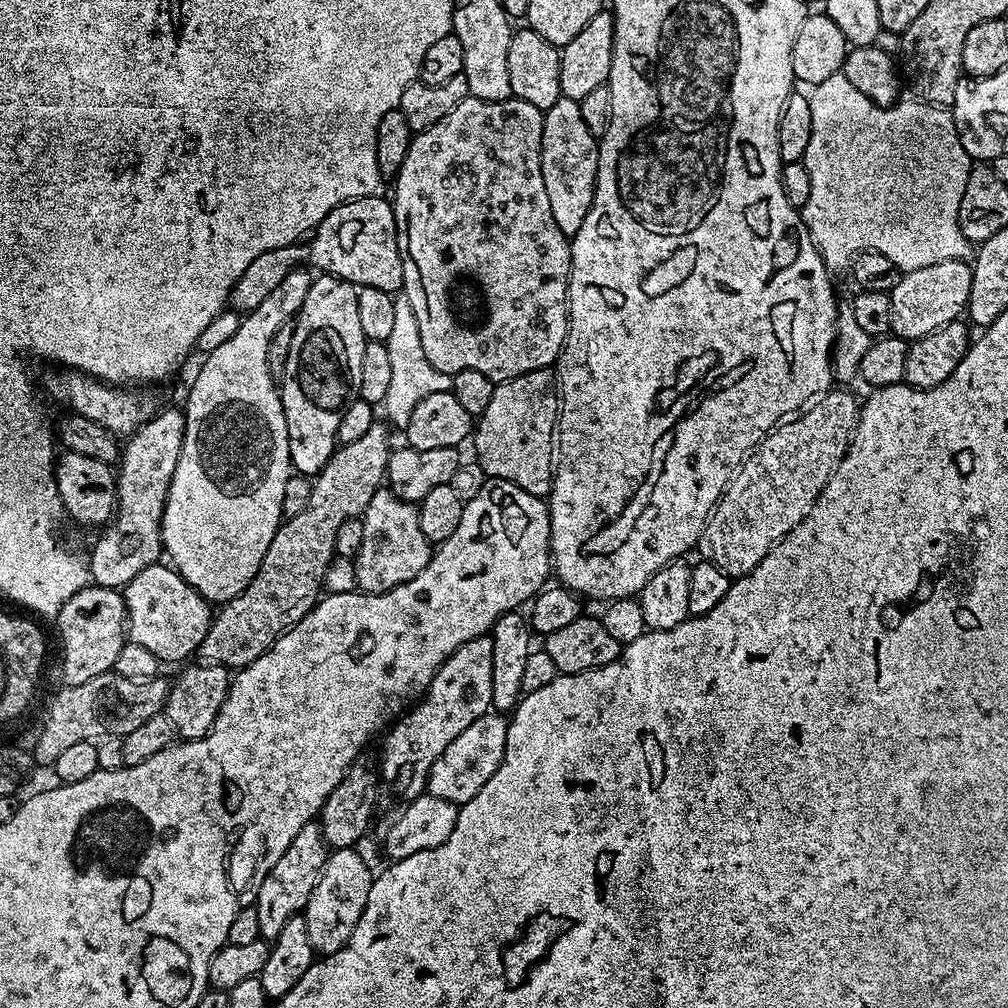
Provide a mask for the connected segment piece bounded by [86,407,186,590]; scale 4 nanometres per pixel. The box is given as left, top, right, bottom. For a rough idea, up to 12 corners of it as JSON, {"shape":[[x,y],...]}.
{"shape":[[161,407],[127,437],[88,574],[122,590],[164,552],[186,434]]}

